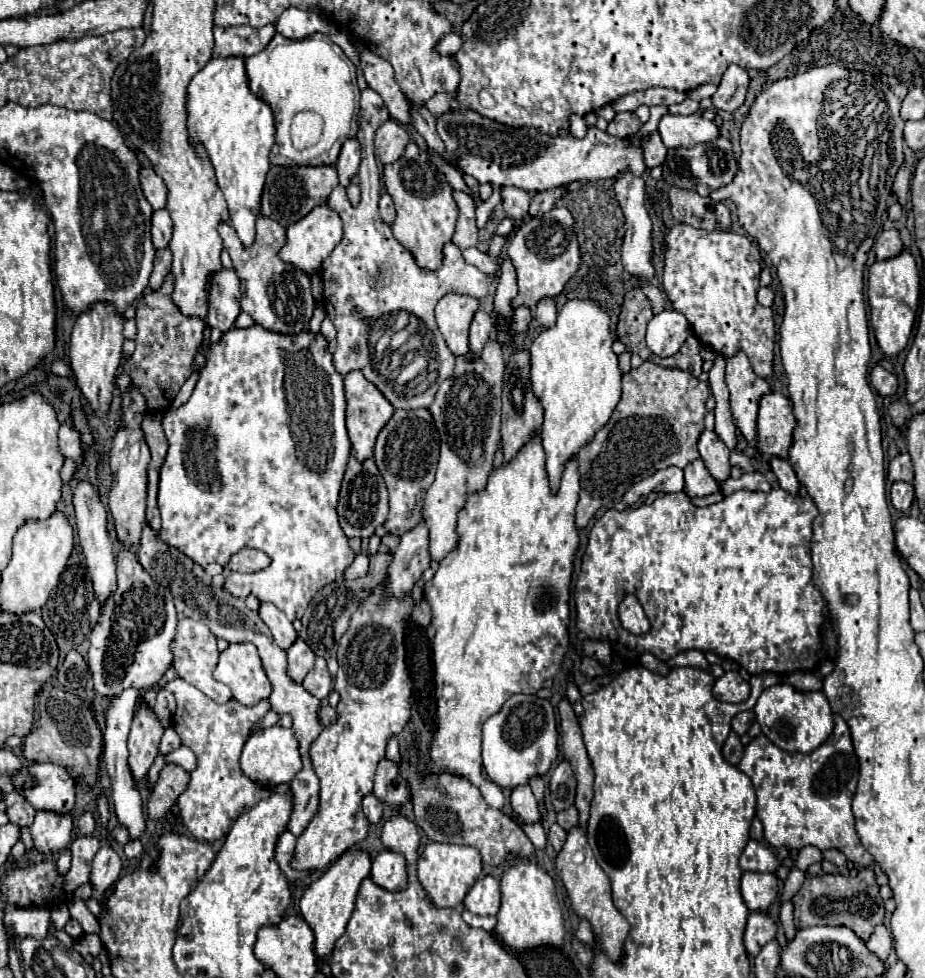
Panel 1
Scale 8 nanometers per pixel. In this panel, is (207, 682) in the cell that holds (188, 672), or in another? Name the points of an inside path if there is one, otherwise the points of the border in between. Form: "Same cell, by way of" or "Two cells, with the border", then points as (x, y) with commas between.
Same cell, by way of (197, 676)

